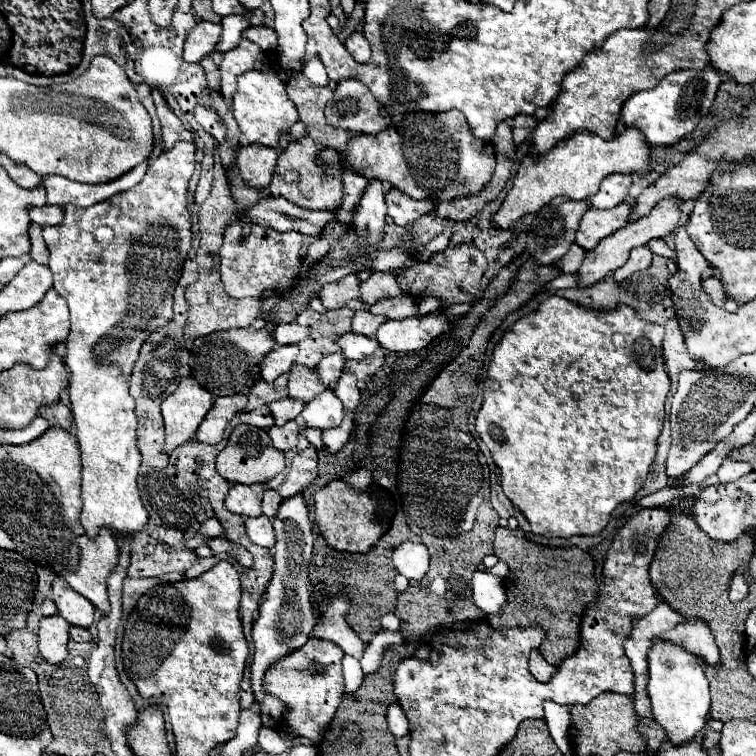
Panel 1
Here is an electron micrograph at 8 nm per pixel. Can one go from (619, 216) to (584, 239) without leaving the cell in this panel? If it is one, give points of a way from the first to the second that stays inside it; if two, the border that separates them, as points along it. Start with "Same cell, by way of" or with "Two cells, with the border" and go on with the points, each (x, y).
Same cell, by way of (610, 217), (586, 243)

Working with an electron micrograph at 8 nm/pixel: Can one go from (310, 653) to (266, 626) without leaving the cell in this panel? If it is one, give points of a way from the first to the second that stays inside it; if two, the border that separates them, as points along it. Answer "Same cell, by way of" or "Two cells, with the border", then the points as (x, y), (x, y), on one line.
Two cells, with the border (266, 673), (267, 670), (271, 669), (271, 666), (278, 662), (278, 659), (285, 657), (287, 654), (292, 654), (295, 650), (299, 650), (310, 639)

